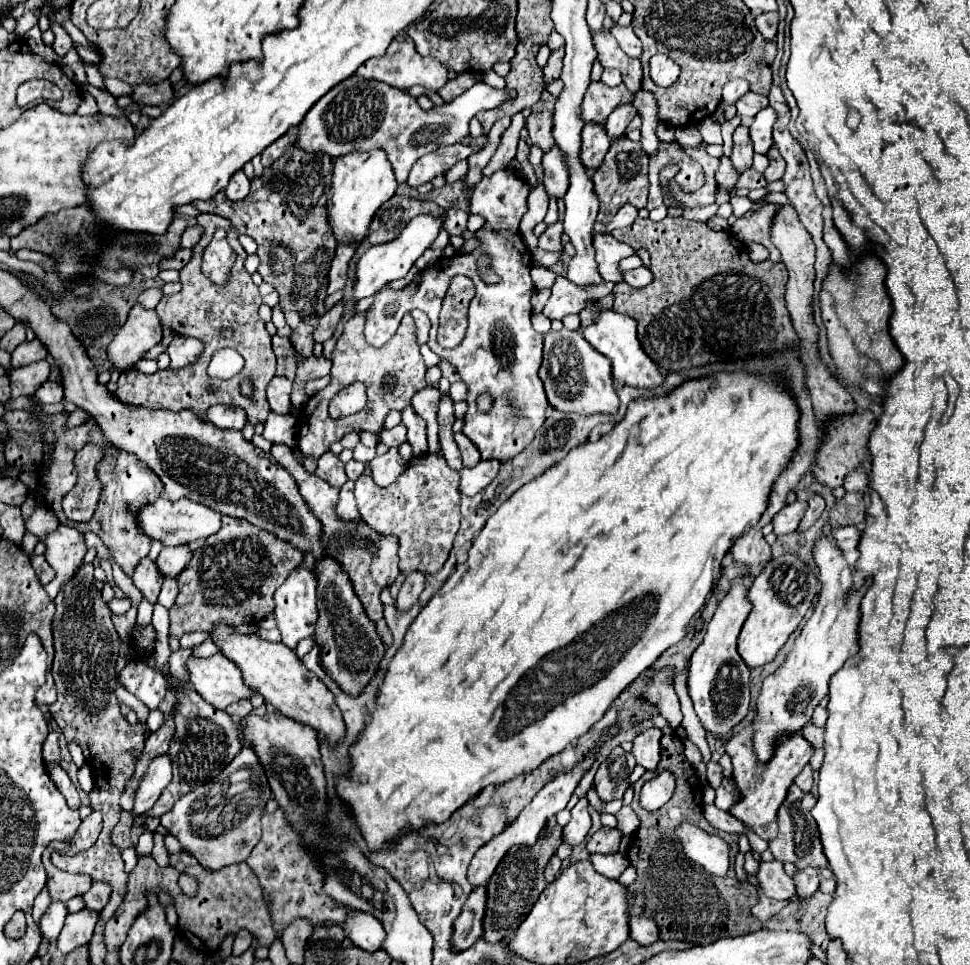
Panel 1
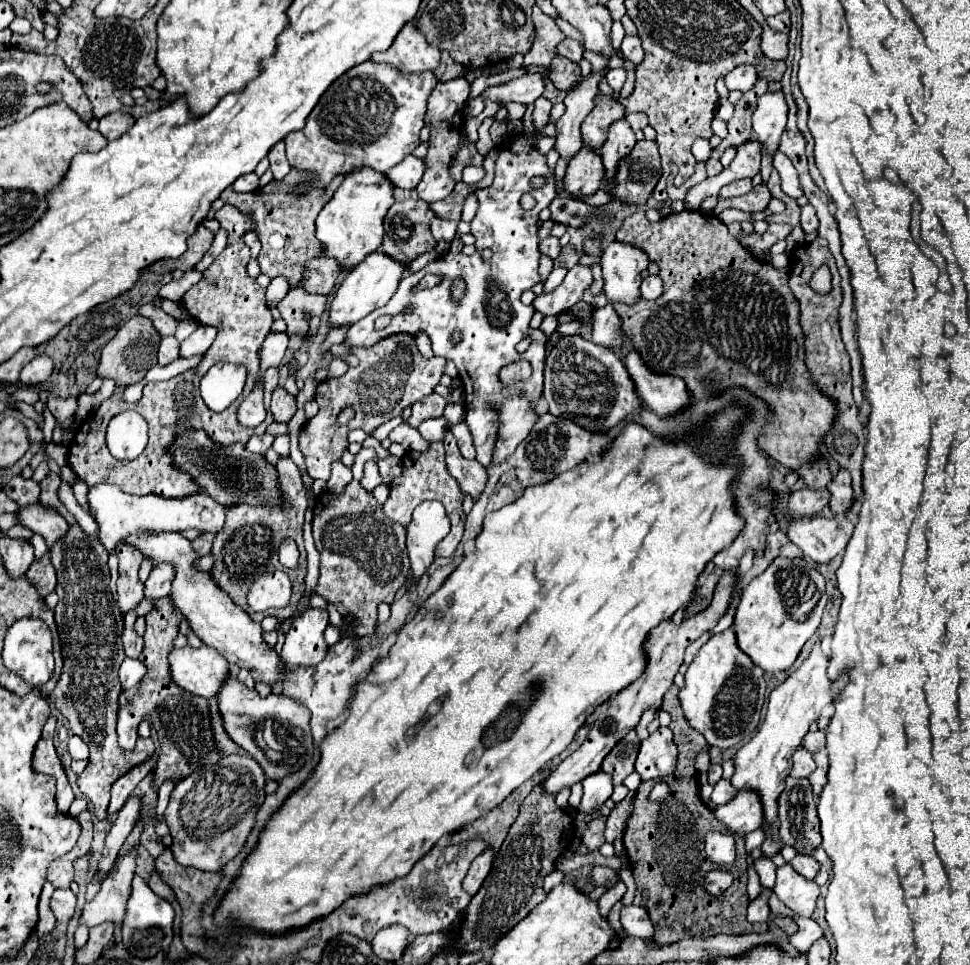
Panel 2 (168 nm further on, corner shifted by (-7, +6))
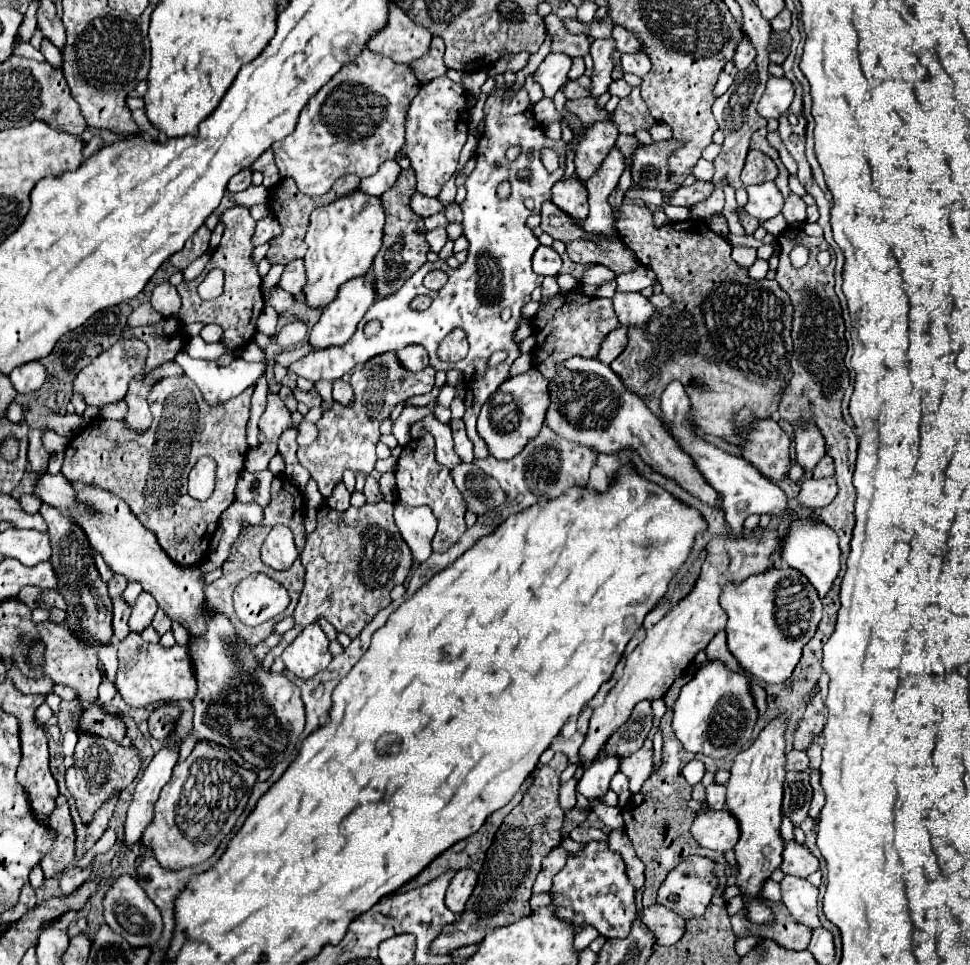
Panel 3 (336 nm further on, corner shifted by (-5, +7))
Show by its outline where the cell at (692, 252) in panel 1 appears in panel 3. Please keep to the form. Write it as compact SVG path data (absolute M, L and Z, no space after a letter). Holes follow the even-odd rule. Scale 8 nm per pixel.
M622 203L620 207L620 219L618 219L618 235L620 239L636 253L638 261L652 269L660 281L660 285L664 287L664 293L672 299L672 307L668 309L660 309L654 313L654 321L650 321L650 325L646 329L630 329L628 331L628 345L626 349L616 357L616 361L610 365L614 373L618 373L618 377L622 379L622 383L626 385L628 391L636 393L646 405L648 409L662 419L662 411L660 411L660 395L664 393L666 385L672 381L672 379L678 379L682 385L684 385L684 391L686 395L690 397L690 423L694 427L694 431L702 431L702 433L708 433L708 435L714 435L714 437L724 437L724 435L736 435L736 425L732 423L734 415L748 407L756 413L756 417L772 417L772 413L778 411L778 401L780 401L780 395L782 395L782 389L786 387L786 381L790 381L790 365L786 361L786 353L792 353L792 337L790 337L790 321L792 321L792 305L790 305L790 299L786 297L786 293L780 289L780 285L776 281L768 281L768 279L762 279L762 281L754 281L748 277L748 271L746 269L740 269L734 259L730 257L732 253L732 245L718 233L710 231L704 221L672 221L660 229L656 229L652 225L652 211L648 207L642 207L640 203Z

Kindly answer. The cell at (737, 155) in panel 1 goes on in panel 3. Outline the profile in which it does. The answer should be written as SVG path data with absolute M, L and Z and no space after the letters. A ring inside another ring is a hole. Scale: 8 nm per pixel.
M748 151L746 165L742 169L744 185L758 185L758 183L774 181L776 177L778 177L778 167L768 155L764 155L762 151Z

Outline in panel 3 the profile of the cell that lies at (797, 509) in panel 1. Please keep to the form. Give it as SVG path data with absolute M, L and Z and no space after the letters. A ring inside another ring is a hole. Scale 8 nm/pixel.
M834 475L826 479L806 479L802 483L798 501L808 509L822 509L832 503L836 493L838 493L838 485Z

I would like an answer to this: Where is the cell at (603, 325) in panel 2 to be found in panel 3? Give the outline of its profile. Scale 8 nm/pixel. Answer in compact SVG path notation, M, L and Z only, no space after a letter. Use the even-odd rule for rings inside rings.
M618 327L616 333L610 333L610 337L606 337L606 341L602 343L602 349L598 353L598 361L610 365L624 351L624 347L628 343L628 335L626 333L628 331L622 329L622 327Z

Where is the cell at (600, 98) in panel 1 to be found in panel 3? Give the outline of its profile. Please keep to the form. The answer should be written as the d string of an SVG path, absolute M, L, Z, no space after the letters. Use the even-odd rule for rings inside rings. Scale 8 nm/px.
M598 121L588 129L584 139L580 141L580 147L578 147L578 153L574 159L576 177L580 181L586 183L600 169L600 165L608 157L610 149L614 147L616 137L618 137L616 123Z

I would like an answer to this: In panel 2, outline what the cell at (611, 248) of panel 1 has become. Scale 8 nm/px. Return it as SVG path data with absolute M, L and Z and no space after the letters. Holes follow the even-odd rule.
M620 240L610 242L600 258L608 302L636 302L640 298L642 270L646 270L648 262L648 254L634 244Z

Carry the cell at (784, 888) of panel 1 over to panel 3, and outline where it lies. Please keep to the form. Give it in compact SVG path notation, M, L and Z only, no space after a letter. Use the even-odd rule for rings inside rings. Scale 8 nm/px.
M786 875L780 883L782 901L788 911L802 923L812 929L818 929L822 923L818 919L818 889L806 879Z

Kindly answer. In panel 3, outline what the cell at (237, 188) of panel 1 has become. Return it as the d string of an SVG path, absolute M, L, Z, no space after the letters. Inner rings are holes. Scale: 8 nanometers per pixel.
M242 169L242 171L236 173L236 175L232 177L232 181L228 183L228 191L232 191L232 193L244 191L246 187L250 187L250 177L252 177L252 171L250 171L250 169Z

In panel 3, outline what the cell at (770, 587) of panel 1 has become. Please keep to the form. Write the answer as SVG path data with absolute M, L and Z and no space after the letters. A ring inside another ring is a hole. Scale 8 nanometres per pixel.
M772 569L770 573L760 573L760 575L750 575L742 583L728 583L720 595L720 605L728 615L726 621L726 635L728 635L728 649L730 653L738 659L740 667L754 677L762 679L764 683L784 683L794 667L798 665L802 657L804 645L812 639L816 633L816 627L822 619L822 601L816 593L816 589L798 573L796 569ZM782 581L790 581L788 587L782 587Z

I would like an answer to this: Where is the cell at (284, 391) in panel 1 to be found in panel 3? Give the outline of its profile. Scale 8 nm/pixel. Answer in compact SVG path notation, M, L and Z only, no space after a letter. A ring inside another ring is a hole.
M268 395L268 403L266 403L266 411L262 413L260 421L258 421L258 429L264 437L264 441L268 443L276 443L278 437L282 435L284 429L288 429L292 425L290 419L290 411L286 409L286 405L282 403L282 399L278 395Z

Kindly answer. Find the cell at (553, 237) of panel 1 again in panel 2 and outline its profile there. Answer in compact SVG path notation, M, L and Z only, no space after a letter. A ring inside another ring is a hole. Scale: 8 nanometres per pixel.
M548 236L546 240L542 240L540 242L540 252L550 256L550 258L558 258L558 254L560 254L560 238Z

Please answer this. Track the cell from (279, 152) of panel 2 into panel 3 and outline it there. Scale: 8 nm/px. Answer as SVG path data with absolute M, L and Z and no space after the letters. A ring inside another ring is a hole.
M266 149L252 165L250 165L252 171L260 171L264 175L264 187L274 187L280 177L278 177L278 167L274 165L274 155L272 155L272 149Z

